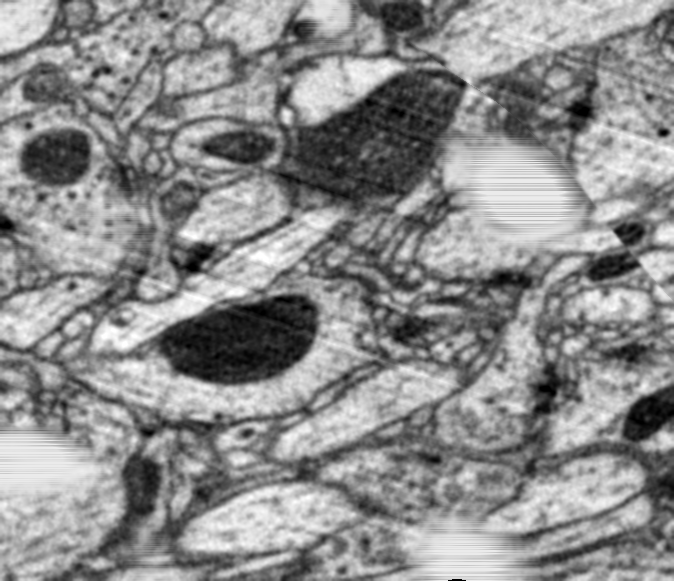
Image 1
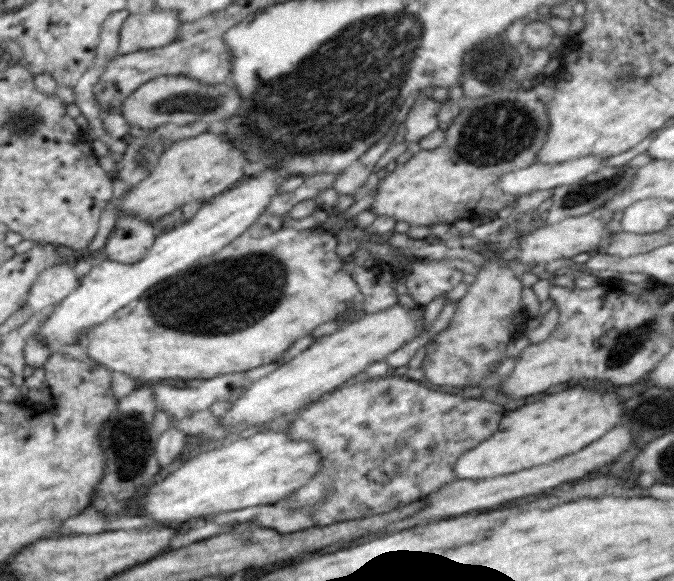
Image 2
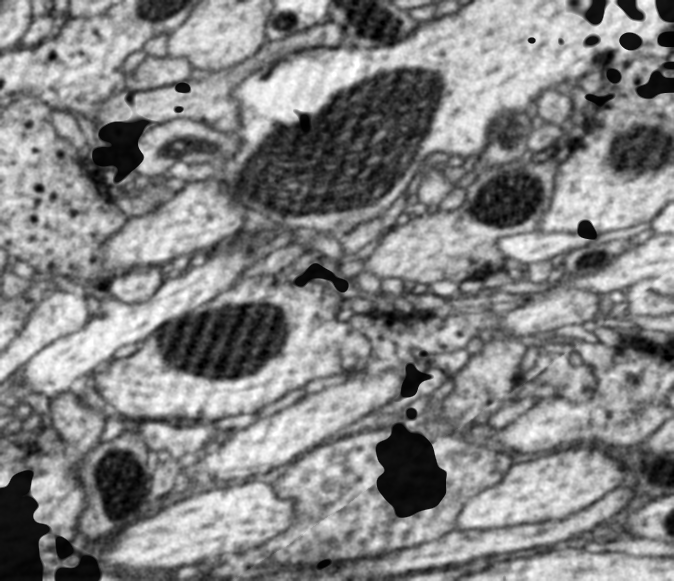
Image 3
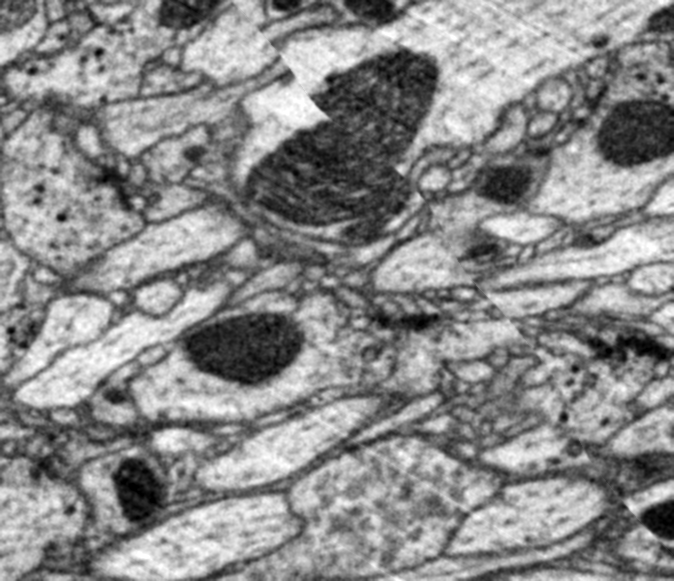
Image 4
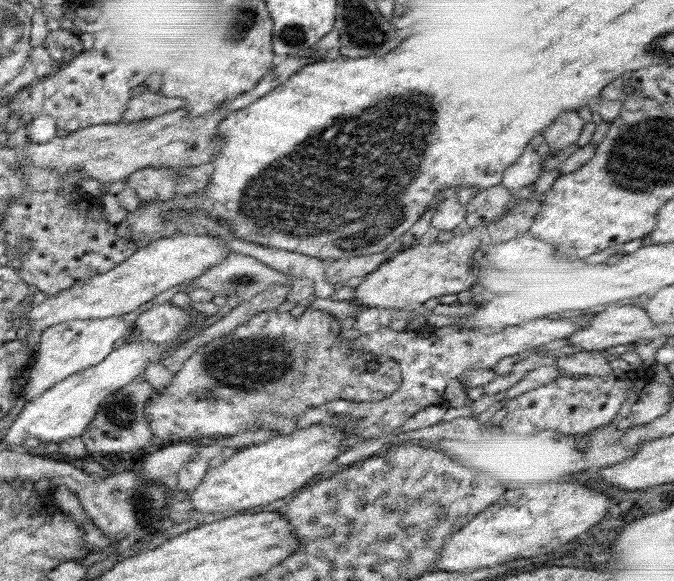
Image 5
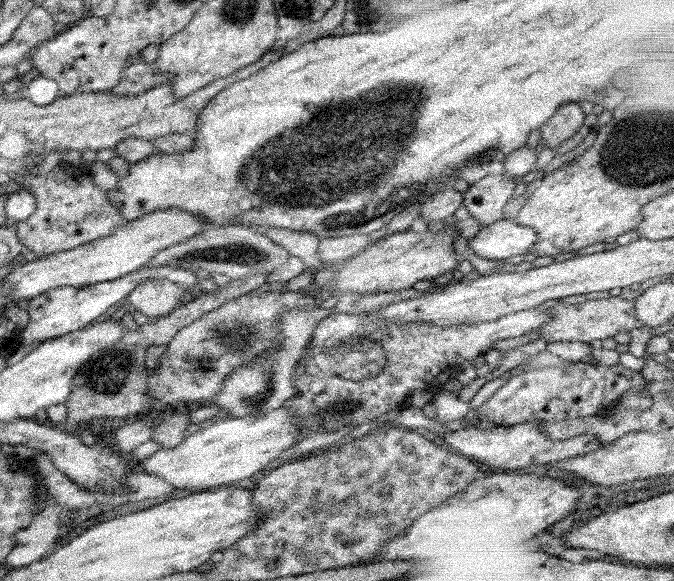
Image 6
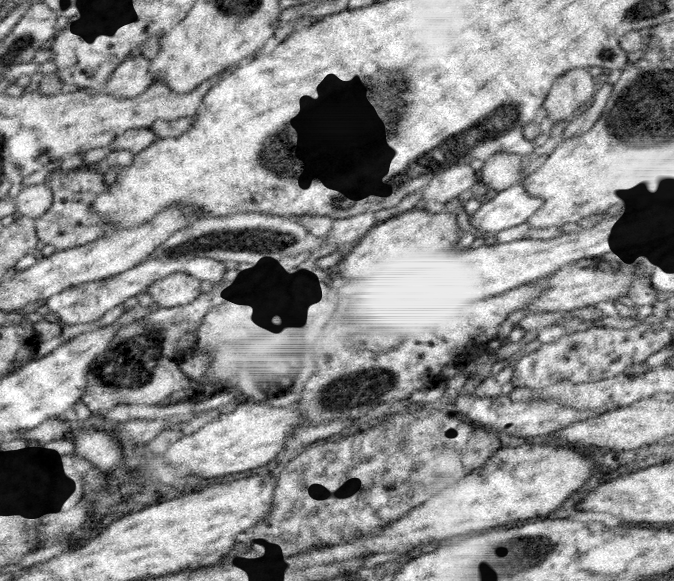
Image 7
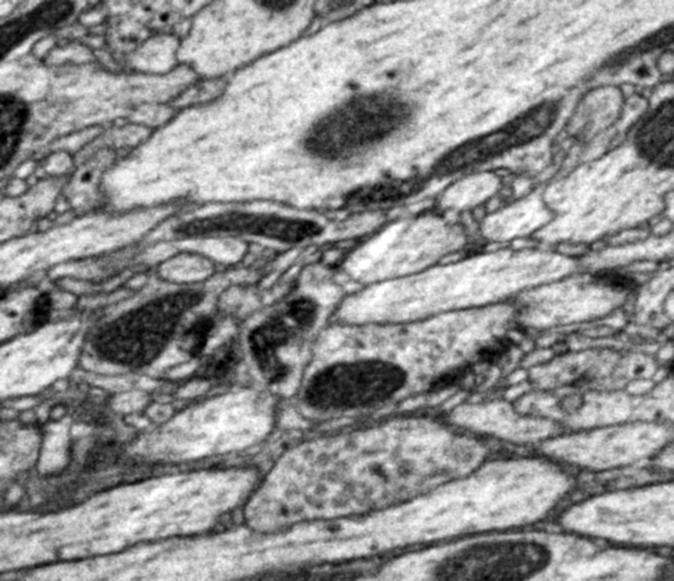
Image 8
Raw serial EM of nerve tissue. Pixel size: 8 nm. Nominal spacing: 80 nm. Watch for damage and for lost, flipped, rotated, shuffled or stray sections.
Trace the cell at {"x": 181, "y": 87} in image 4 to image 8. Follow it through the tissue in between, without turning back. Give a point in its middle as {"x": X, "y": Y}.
{"x": 158, "y": 56}

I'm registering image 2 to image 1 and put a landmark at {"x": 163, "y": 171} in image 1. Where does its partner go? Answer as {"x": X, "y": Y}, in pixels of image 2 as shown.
{"x": 128, "y": 130}

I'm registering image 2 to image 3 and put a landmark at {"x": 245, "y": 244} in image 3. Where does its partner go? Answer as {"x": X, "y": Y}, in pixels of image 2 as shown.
{"x": 236, "y": 198}

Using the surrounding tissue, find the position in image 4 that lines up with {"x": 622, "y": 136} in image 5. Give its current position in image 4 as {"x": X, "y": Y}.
{"x": 611, "y": 113}

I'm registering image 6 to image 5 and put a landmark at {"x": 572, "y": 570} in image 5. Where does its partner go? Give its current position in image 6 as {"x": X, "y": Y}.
{"x": 549, "y": 557}

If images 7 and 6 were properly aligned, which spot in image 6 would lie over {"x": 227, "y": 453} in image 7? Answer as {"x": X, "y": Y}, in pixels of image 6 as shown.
{"x": 198, "y": 468}

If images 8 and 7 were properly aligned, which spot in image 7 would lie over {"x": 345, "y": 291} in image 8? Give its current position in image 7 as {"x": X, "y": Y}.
{"x": 333, "y": 300}

